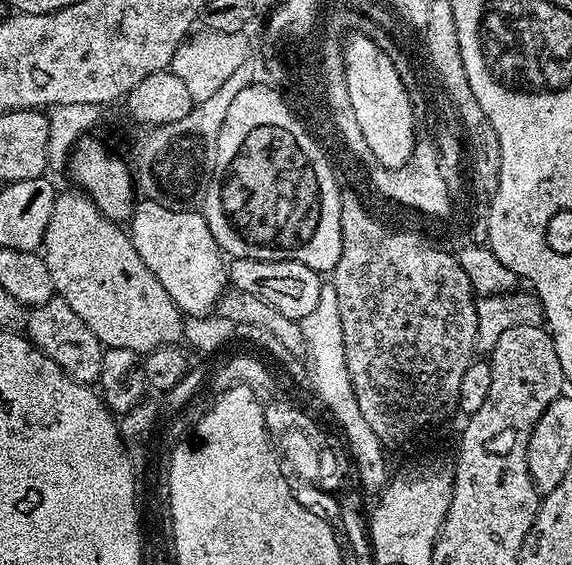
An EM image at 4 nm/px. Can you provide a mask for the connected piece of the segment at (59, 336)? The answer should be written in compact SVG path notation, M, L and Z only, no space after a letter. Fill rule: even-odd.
M59 296L51 298L46 304L33 306L28 311L28 328L26 337L33 346L37 346L43 354L50 356L54 364L58 364L76 382L96 384L100 381L102 372L102 356L105 346L100 343L98 336L82 324L81 318Z

